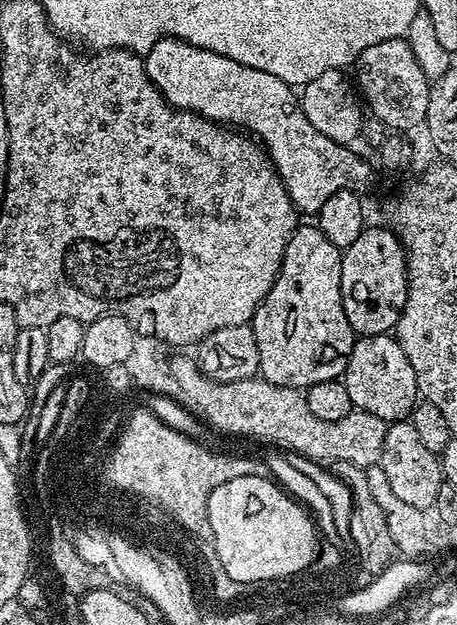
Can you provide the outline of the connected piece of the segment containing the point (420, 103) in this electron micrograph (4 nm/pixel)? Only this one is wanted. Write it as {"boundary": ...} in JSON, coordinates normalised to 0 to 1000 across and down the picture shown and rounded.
{"boundary":[[[886,59],[847,62],[838,69],[821,69],[821,75],[803,75],[803,82],[783,88],[779,110],[777,136],[805,179],[836,194],[851,210],[928,202],[943,128]]]}

